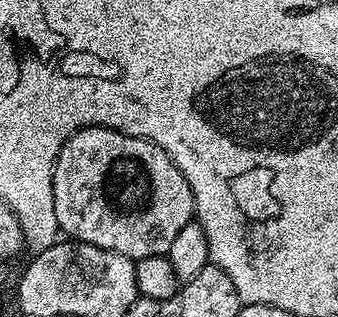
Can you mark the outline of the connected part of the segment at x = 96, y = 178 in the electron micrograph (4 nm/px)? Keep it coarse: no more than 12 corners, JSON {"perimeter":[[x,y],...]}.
{"perimeter":[[80,128],[53,171],[58,229],[134,262],[194,223],[158,144]]}

